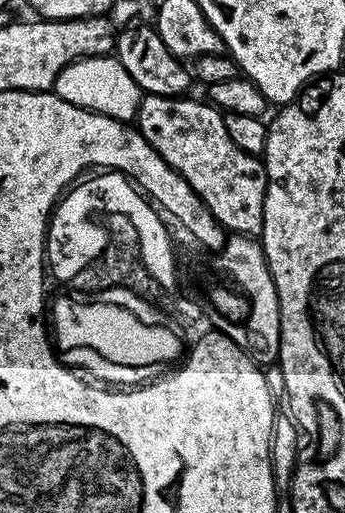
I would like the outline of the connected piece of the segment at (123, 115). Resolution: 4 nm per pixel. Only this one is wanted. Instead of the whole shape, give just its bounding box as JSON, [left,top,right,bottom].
[54,55,142,123]

